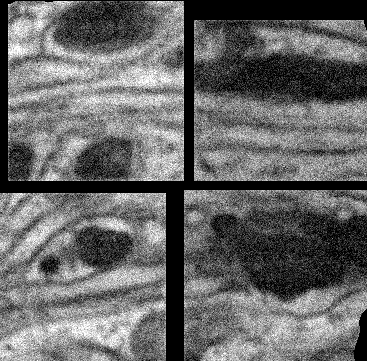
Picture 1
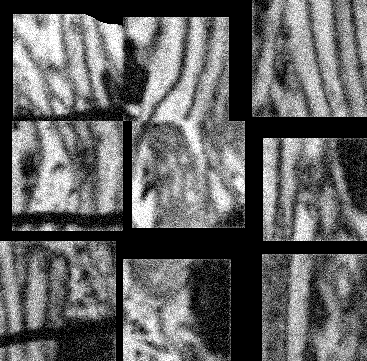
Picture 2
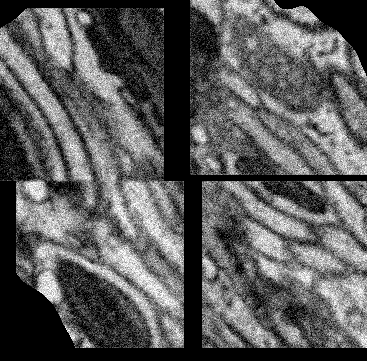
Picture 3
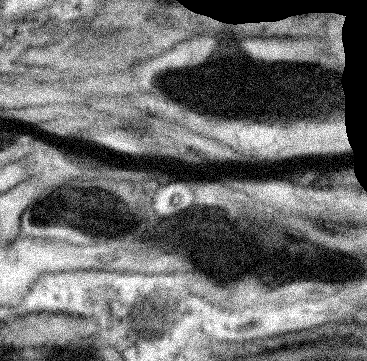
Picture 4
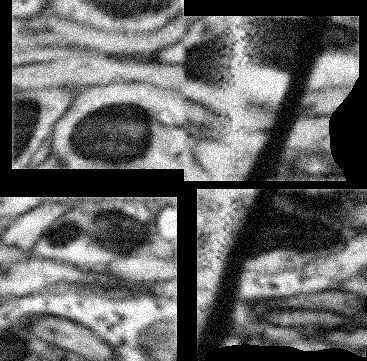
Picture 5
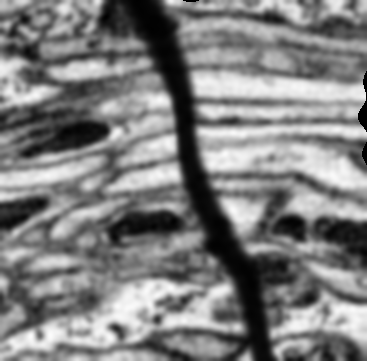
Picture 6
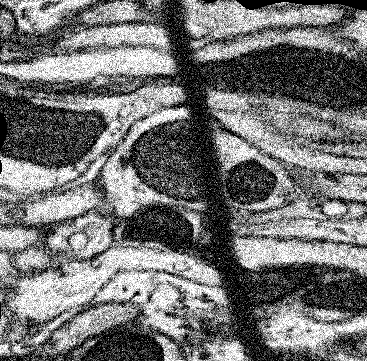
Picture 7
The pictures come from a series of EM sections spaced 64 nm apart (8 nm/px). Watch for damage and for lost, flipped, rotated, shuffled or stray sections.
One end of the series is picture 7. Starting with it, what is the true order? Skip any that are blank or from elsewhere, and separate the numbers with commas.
7, 4, 5, 1, 3, 2, 6

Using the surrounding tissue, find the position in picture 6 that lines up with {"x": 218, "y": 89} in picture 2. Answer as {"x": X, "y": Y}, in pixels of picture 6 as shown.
{"x": 316, "y": 129}

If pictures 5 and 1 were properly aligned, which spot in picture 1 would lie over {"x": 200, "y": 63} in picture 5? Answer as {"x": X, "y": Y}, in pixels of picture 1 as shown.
{"x": 200, "y": 78}

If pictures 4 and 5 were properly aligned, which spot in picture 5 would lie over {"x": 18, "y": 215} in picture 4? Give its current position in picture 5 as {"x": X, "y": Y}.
{"x": 34, "y": 239}

